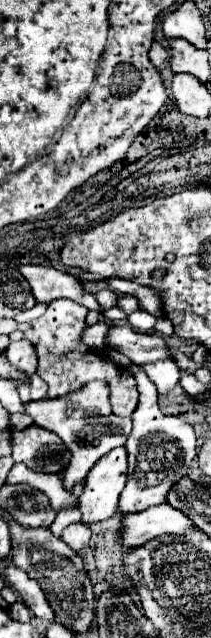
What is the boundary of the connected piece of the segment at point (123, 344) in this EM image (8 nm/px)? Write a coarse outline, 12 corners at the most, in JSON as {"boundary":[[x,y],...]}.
{"boundary":[[110,327],[106,345],[136,365],[168,357],[162,337]]}

